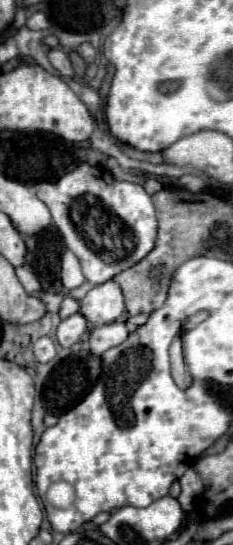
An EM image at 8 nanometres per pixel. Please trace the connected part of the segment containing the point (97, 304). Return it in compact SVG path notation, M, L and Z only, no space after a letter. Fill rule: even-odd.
M114 280L94 286L82 300L80 312L94 326L104 326L120 320L126 312L120 286Z

